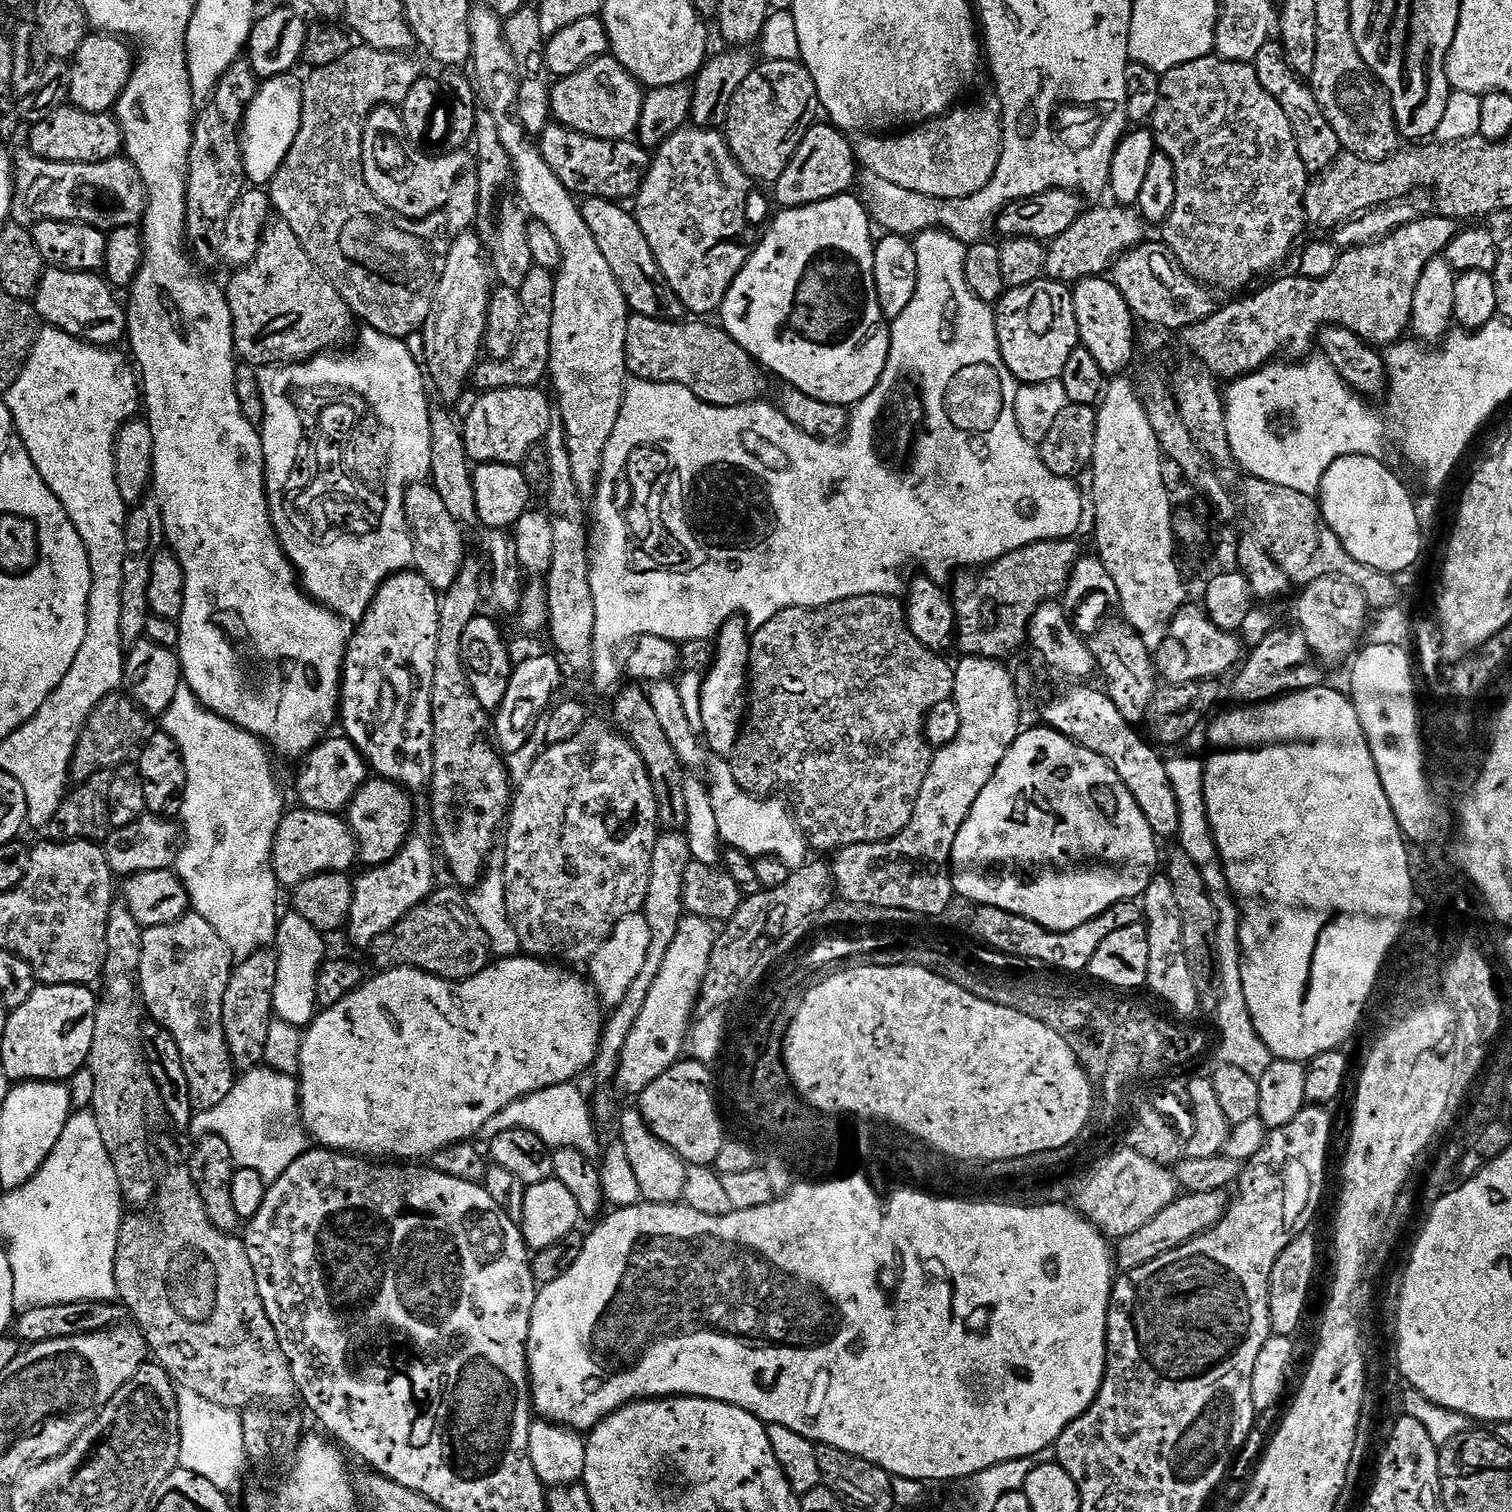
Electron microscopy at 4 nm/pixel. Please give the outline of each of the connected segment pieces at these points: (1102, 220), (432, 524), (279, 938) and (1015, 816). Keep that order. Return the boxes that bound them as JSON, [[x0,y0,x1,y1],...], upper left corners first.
[[1044,207,1146,286],[404,482,466,594],[272,911,326,1030],[952,726,1162,932]]

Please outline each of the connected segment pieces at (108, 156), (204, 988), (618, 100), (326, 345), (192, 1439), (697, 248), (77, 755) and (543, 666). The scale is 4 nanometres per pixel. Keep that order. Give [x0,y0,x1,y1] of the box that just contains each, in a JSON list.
[[27,106,124,164],[138,914,238,1112],[552,55,645,140],[226,218,352,366],[176,1388,246,1490],[634,126,754,317],[70,694,149,782],[494,654,562,753]]

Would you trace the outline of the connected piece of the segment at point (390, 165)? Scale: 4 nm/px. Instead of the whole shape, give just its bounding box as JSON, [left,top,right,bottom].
[362,107,470,222]

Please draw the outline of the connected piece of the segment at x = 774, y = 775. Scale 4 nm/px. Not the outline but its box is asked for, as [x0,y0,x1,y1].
[730,596,954,853]

